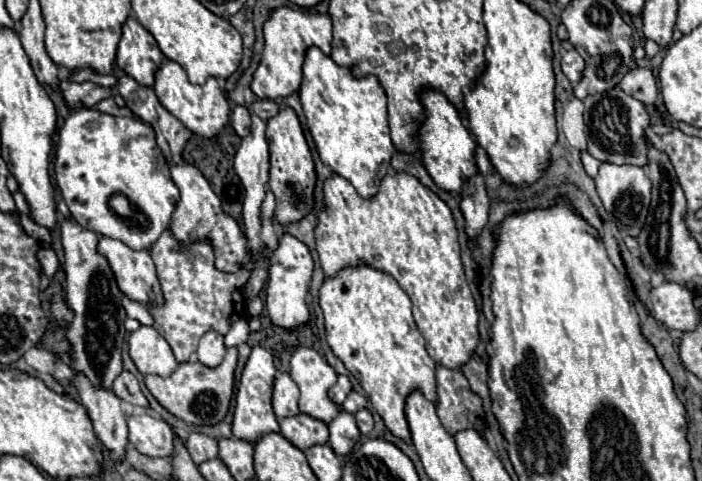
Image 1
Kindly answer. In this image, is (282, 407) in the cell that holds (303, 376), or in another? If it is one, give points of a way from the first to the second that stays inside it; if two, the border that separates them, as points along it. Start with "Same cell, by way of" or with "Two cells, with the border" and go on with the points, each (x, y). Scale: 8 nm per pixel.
Two cells, with the border (290, 372), (293, 381), (297, 383), (297, 387), (299, 387), (300, 389), (300, 397), (298, 402), (300, 412)

